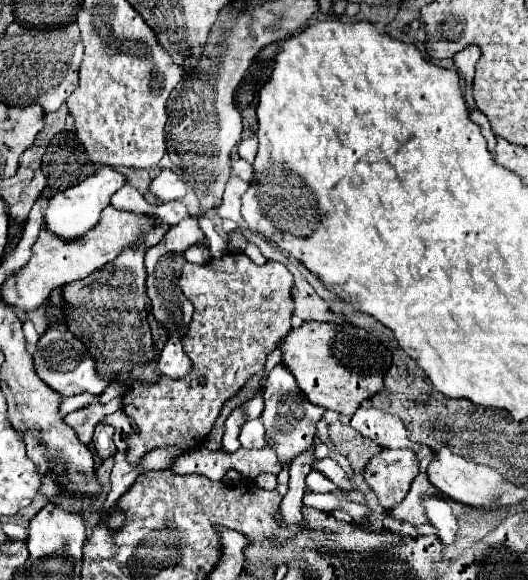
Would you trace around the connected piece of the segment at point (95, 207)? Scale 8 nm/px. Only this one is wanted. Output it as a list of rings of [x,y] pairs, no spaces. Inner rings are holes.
[[[99,167],[97,173],[87,177],[83,183],[69,187],[65,191],[59,191],[55,197],[49,199],[49,205],[43,215],[43,219],[45,219],[43,227],[67,243],[83,239],[83,235],[99,223],[99,215],[109,205],[111,195],[115,191],[119,191],[123,185],[125,185],[125,177],[121,173],[113,171],[111,167]]]

